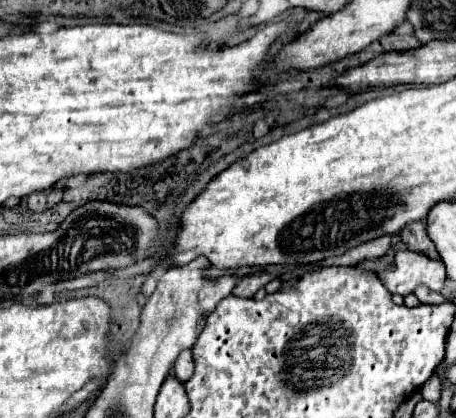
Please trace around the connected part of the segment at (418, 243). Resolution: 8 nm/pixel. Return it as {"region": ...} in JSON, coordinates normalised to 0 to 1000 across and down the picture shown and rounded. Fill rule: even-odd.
{"region":[[[906,529],[906,533],[893,533],[884,543],[884,553],[875,553],[875,567],[879,577],[901,596],[901,600],[919,600],[945,620],[958,620],[963,605],[954,596],[954,586],[945,581],[945,572],[936,567],[932,557],[932,538],[923,529]]]}

